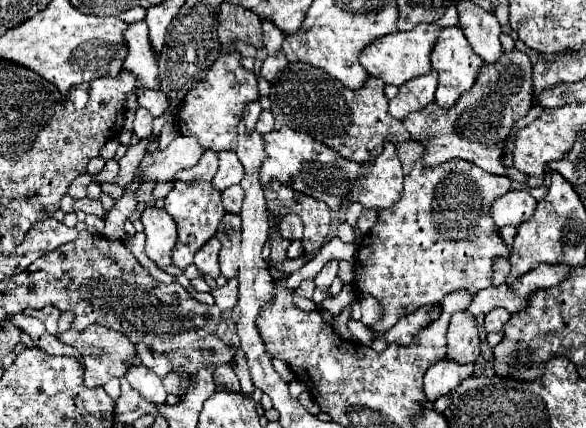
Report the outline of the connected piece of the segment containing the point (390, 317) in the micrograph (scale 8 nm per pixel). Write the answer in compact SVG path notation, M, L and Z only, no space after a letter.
M406 141L396 145L398 159L404 169L404 193L394 207L382 209L378 223L368 231L356 251L356 275L352 281L356 295L372 295L382 307L382 319L372 329L386 333L404 315L414 313L422 305L440 303L448 293L466 289L478 293L492 285L494 257L508 257L508 249L500 237L498 227L490 217L490 205L496 197L510 191L510 179L504 175L492 175L478 169L464 159L448 161L434 169L422 169L422 145L418 141Z

